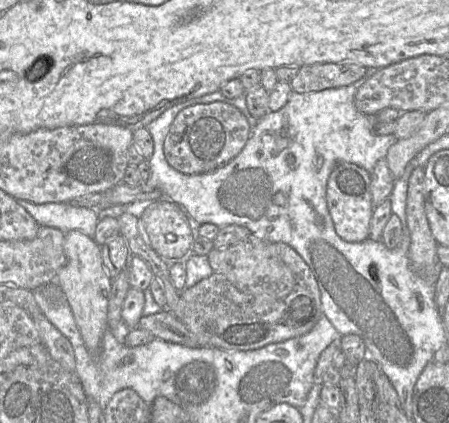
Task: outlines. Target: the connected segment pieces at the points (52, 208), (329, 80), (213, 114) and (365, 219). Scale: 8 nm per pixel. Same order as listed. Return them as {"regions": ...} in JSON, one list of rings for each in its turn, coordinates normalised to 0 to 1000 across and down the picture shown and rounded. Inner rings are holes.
{"regions":[[[[36,470],[87,534],[118,537],[143,553],[174,544],[209,563],[212,541],[220,522],[220,504],[194,489],[174,489],[156,480],[76,482]]],[[[780,147],[673,156],[646,194],[650,215],[684,220],[777,203],[811,182],[817,161]]],[[[501,241],[443,243],[403,260],[365,333],[374,388],[403,409],[452,411],[508,388],[543,350],[561,305],[523,251]]],[[[755,385],[733,416],[726,468],[748,551],[762,567],[802,574],[822,563],[833,494],[820,404],[784,385]]]]}

